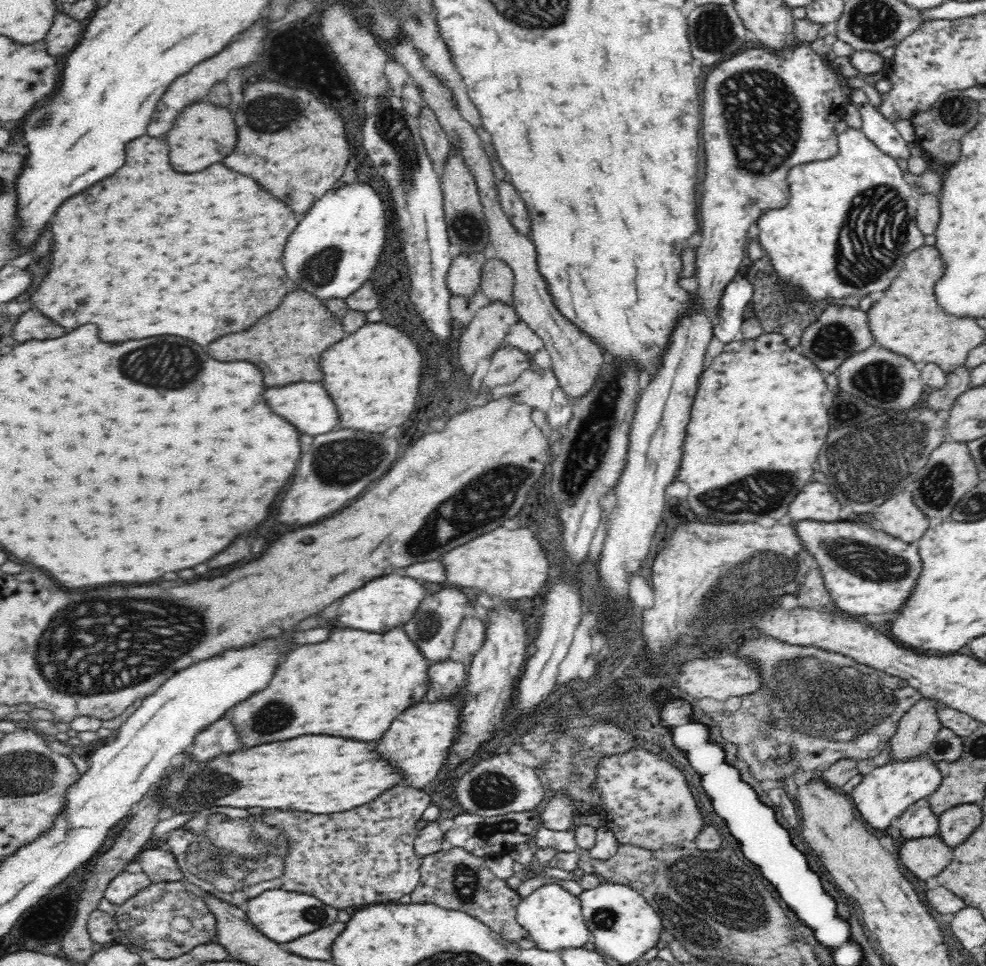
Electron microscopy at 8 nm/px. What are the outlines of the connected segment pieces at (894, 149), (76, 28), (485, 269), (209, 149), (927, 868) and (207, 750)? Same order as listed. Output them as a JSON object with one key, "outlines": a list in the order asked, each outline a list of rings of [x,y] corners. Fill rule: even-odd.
{"outlines":[[[[870,102],[858,106],[862,119],[861,129],[882,152],[888,153],[892,158],[911,156],[909,143],[902,139],[890,119],[884,117]]],[[[57,12],[45,39],[48,43],[48,54],[58,56],[58,58],[69,55],[79,46],[80,40],[84,36],[82,32],[84,32],[82,21],[72,18],[66,13]]],[[[500,259],[487,260],[482,267],[480,290],[490,303],[500,301],[513,306],[512,269]]],[[[204,100],[184,108],[176,120],[176,126],[166,134],[170,146],[170,164],[176,172],[200,172],[214,162],[222,162],[232,154],[238,136],[230,110],[220,108]]],[[[938,836],[904,840],[899,857],[902,868],[920,880],[938,876],[953,859],[953,850]]],[[[224,715],[210,727],[200,731],[189,750],[189,754],[197,761],[208,762],[217,756],[238,752],[238,750],[244,749],[238,736],[233,721],[228,720]]]]}

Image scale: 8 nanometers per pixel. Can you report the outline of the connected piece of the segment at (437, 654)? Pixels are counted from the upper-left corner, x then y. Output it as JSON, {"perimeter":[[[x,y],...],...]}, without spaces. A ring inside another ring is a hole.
{"perimeter":[[[446,588],[424,598],[424,603],[420,603],[415,615],[404,626],[410,640],[420,648],[420,652],[430,660],[430,664],[444,662],[451,658],[457,628],[464,620],[466,606],[466,596],[462,592]]]}

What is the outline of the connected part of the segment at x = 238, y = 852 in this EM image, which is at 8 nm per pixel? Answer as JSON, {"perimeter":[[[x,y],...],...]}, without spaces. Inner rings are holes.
{"perimeter":[[[404,782],[372,804],[331,815],[274,808],[256,818],[246,809],[220,806],[200,810],[198,816],[169,833],[166,844],[192,884],[239,907],[272,889],[309,894],[334,908],[367,906],[400,899],[416,888],[421,875],[421,858],[414,850],[416,823],[431,803],[428,793]]]}

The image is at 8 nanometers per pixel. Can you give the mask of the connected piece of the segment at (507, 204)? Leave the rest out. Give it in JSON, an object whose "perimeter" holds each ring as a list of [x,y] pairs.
{"perimeter":[[[508,180],[501,181],[497,185],[498,196],[506,216],[516,227],[516,230],[528,238],[531,236],[532,220],[528,216],[528,210],[522,202],[522,198],[518,196],[518,192],[514,190],[514,186]]]}

